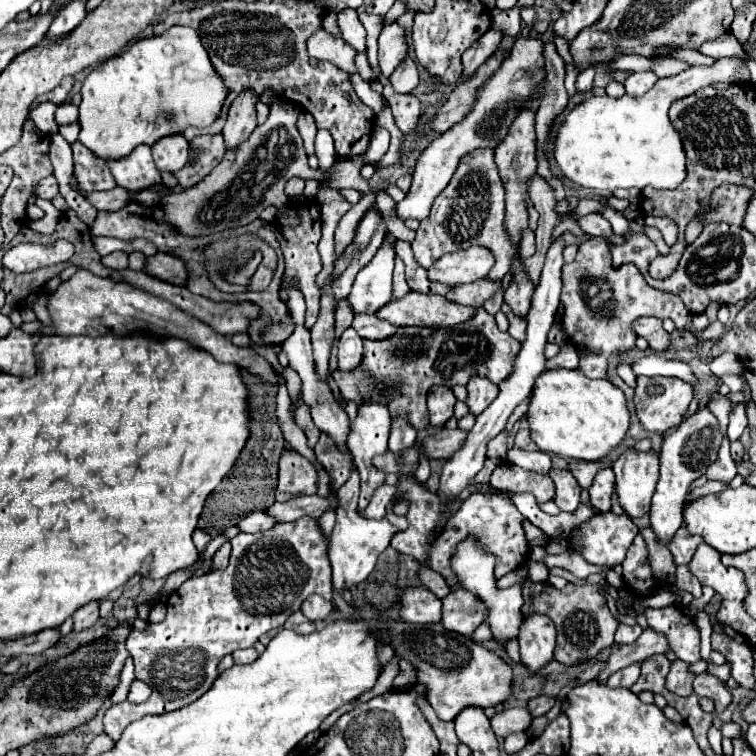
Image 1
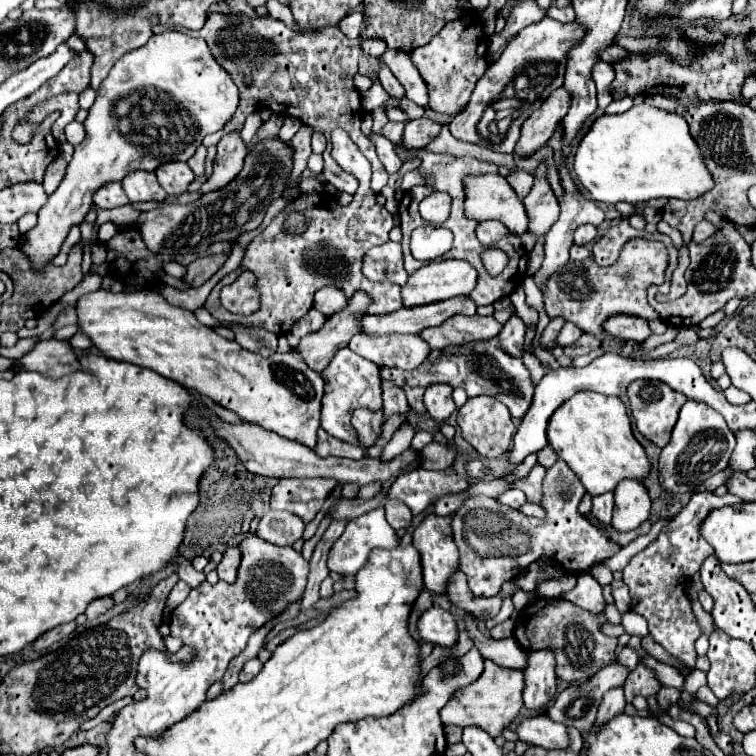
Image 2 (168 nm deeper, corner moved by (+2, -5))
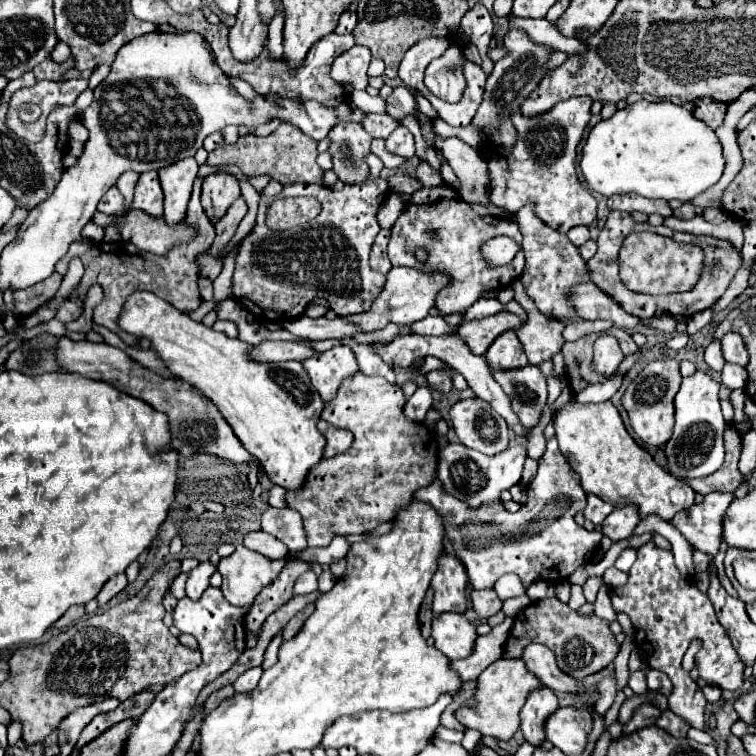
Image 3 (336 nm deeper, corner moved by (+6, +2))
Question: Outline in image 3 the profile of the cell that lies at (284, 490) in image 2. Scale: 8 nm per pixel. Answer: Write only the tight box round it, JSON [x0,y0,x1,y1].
[286,374,438,546]

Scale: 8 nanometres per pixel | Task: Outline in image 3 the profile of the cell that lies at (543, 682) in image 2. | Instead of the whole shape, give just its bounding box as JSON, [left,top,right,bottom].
[520,684,558,746]

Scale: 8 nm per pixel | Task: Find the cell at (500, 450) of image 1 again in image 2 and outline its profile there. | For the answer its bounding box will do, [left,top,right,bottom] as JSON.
[456,395,514,459]

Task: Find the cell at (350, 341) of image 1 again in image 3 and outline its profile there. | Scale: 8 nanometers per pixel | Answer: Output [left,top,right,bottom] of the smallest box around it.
[302,346,360,404]

